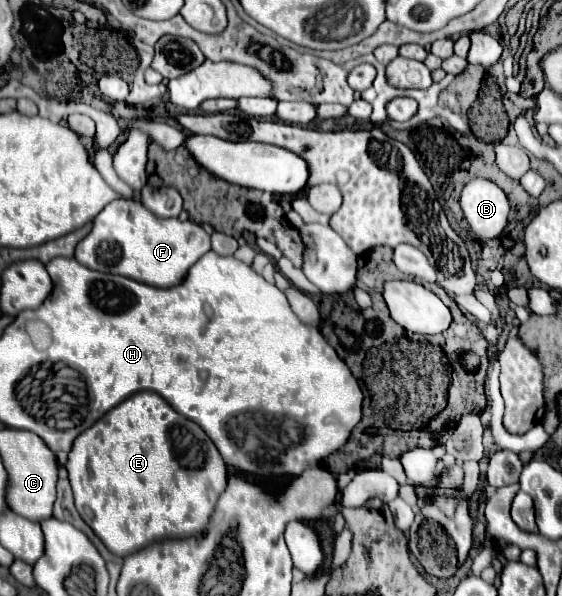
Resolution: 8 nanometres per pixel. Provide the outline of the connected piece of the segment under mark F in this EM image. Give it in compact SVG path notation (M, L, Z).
M115 200L93 218L93 228L77 244L75 258L91 270L127 276L157 288L171 288L181 284L193 262L209 250L211 236L199 224L159 218L137 200Z

